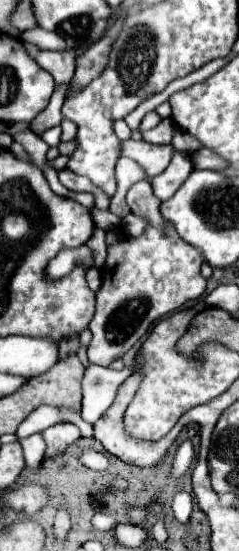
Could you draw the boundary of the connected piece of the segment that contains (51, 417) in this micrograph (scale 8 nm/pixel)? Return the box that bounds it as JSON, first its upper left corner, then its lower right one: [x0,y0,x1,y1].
[16,405,92,439]

